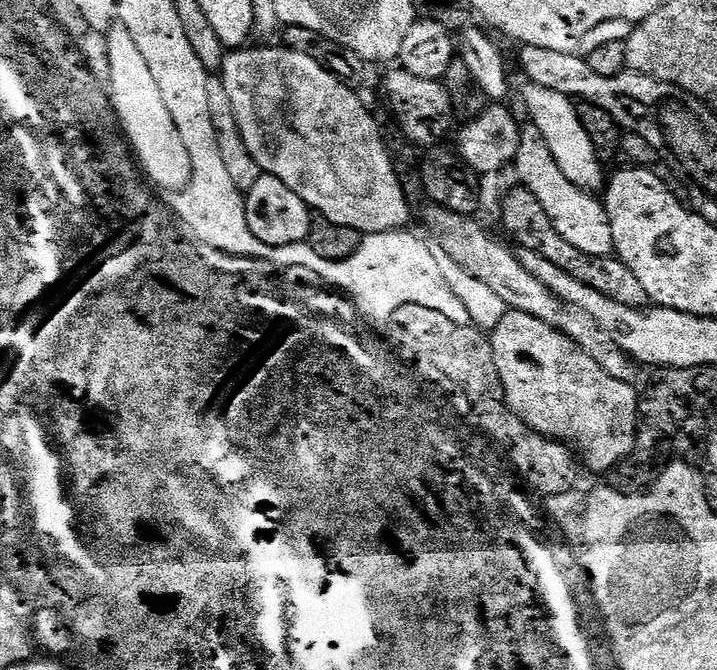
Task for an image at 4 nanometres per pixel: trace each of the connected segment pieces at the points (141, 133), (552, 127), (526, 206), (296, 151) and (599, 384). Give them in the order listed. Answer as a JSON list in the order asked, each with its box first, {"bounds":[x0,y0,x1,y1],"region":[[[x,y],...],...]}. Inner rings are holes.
[{"bounds":[106,27,193,189],"region":[[[116,27],[106,32],[107,83],[120,100],[122,114],[126,114],[131,124],[132,140],[135,140],[148,172],[169,189],[182,187],[193,174],[186,146],[181,142],[178,128],[174,126],[174,118],[170,118],[170,110],[166,110],[166,102],[162,102],[162,93],[158,91],[158,86],[154,86],[154,74],[150,74],[150,66],[146,66],[138,46],[134,46],[134,38],[130,38],[127,28]]]},{"bounds":[524,83,606,190],"region":[[[525,83],[524,108],[528,111],[527,119],[542,134],[550,154],[554,154],[554,162],[562,169],[562,174],[570,178],[579,188],[589,190],[600,190],[606,184],[606,172],[600,169],[598,149],[590,142],[590,134],[582,130],[582,122],[578,122],[576,104],[573,97],[558,94],[558,90],[546,90],[546,86]],[[597,188],[597,189],[596,189]]]},{"bounds":[500,186,649,308],"region":[[[515,186],[504,196],[504,201],[500,204],[500,220],[504,223],[504,228],[517,240],[520,248],[528,248],[531,252],[542,254],[546,262],[554,262],[562,270],[566,270],[578,282],[586,286],[594,286],[598,294],[606,294],[606,298],[614,298],[614,302],[622,302],[624,306],[634,306],[635,308],[645,307],[649,303],[646,290],[642,290],[642,282],[630,274],[630,270],[615,255],[591,256],[584,254],[566,238],[562,238],[558,233],[552,231],[552,226],[548,222],[548,216],[542,210],[538,198],[530,194],[530,190],[523,186]]]},{"bounds":[220,46,408,234],"region":[[[245,46],[239,50],[229,51],[220,67],[220,77],[226,96],[230,99],[230,106],[234,118],[238,122],[238,130],[242,134],[242,142],[246,142],[246,150],[254,158],[257,169],[261,173],[278,178],[307,202],[313,213],[324,215],[323,219],[329,224],[337,224],[343,228],[352,228],[361,234],[374,232],[394,232],[405,227],[408,220],[408,200],[404,197],[404,188],[400,185],[400,180],[396,177],[396,168],[392,165],[392,160],[388,157],[388,152],[384,149],[384,136],[382,131],[375,124],[369,105],[364,105],[354,93],[349,85],[332,72],[327,72],[322,65],[314,58],[306,58],[306,54],[298,54],[292,48],[277,46],[277,48],[252,48]]]},{"bounds":[490,311,640,473],"region":[[[505,311],[490,339],[504,402],[528,428],[568,445],[589,473],[607,473],[629,455],[628,451],[633,451],[640,402],[637,389],[629,381],[610,378],[610,374],[606,374],[606,370],[602,370],[602,366],[587,356],[578,344],[566,338],[566,334],[525,312]]]}]

